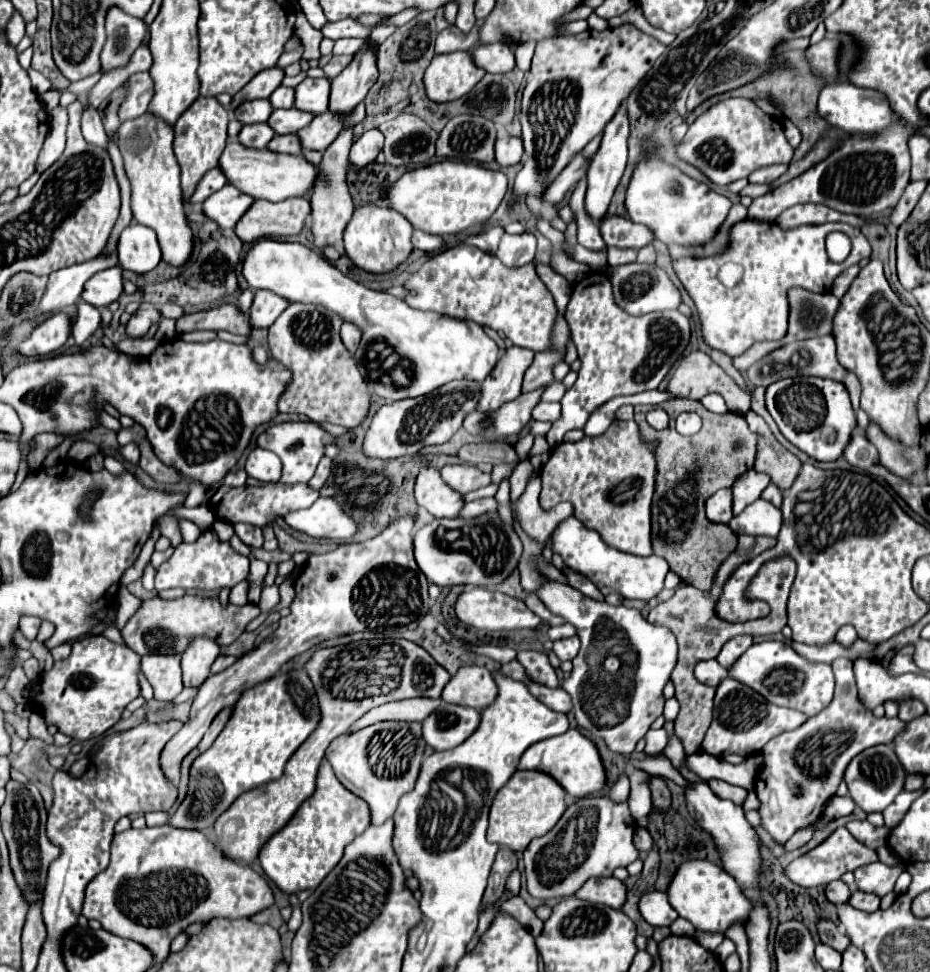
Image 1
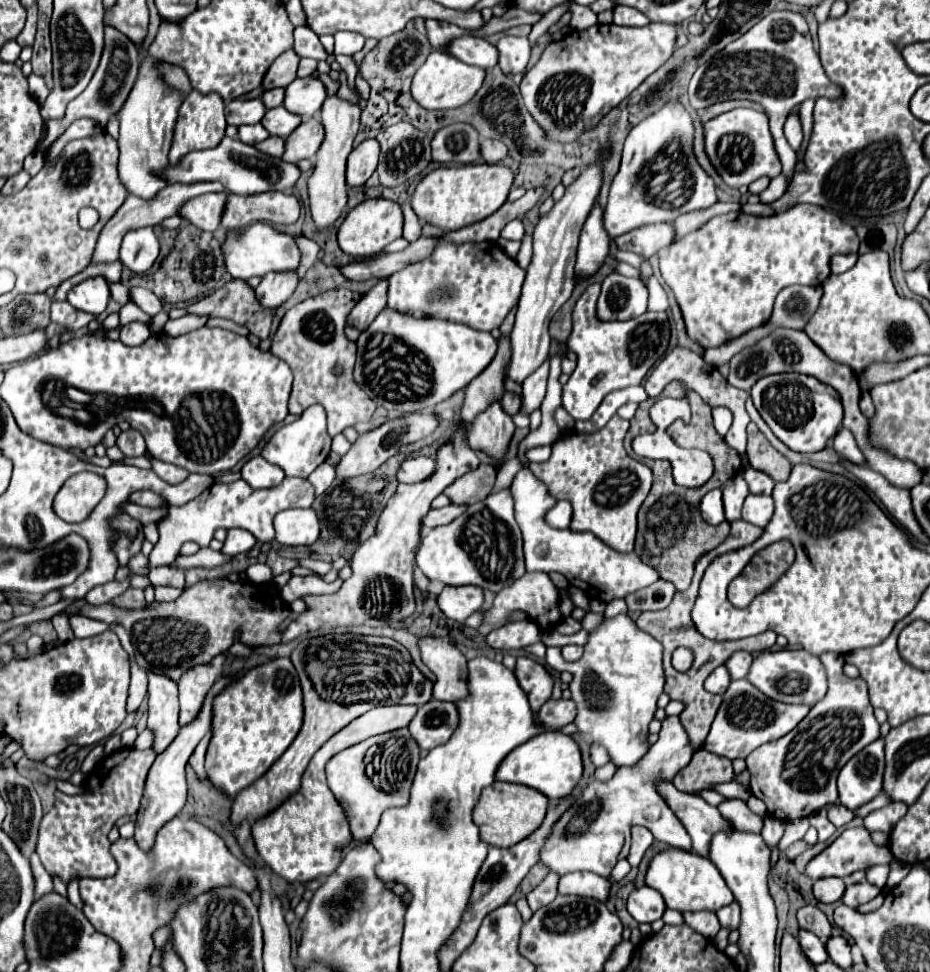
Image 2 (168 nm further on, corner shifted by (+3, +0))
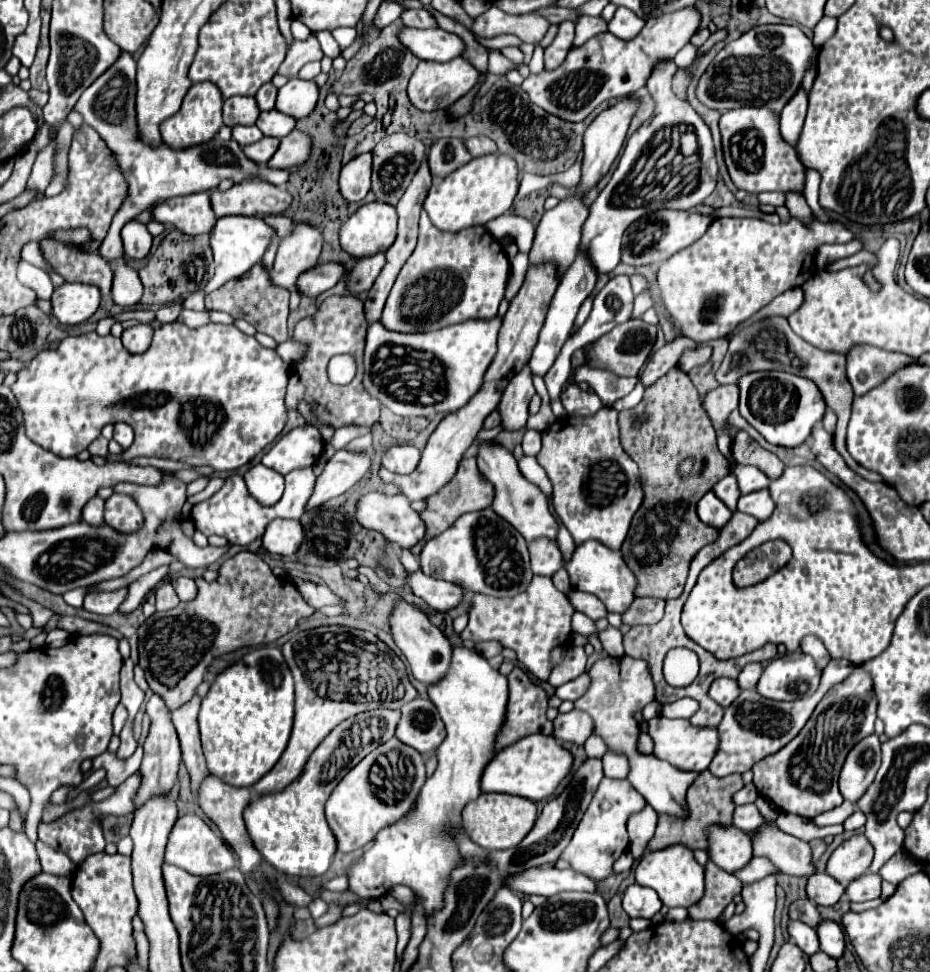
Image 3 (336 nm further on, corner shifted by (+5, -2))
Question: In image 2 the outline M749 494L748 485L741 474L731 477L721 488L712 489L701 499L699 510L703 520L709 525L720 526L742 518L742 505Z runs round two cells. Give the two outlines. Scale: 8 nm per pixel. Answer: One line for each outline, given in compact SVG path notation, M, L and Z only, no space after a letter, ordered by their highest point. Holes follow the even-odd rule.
M741 474L731 477L721 485L722 501L726 522L742 518L742 505L749 496L749 488Z
M715 488L707 492L703 499L701 499L699 510L703 520L709 525L720 526L720 524L724 524L724 522L726 522L726 517L721 489Z

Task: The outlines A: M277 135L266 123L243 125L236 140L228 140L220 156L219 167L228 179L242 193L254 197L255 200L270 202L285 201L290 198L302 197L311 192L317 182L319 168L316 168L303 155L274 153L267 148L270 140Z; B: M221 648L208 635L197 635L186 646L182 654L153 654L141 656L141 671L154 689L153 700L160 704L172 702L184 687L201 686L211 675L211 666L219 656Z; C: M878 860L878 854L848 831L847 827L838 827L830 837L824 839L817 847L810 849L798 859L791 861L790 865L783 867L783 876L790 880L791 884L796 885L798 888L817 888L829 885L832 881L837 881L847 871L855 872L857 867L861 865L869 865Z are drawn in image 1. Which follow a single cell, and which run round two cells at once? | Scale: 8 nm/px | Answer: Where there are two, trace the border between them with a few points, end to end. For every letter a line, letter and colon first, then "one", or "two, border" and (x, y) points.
A: two, border (235, 140), (247, 147), (266, 148)
B: two, border (181, 654), (180, 671), (182, 683), (185, 686)
C: one

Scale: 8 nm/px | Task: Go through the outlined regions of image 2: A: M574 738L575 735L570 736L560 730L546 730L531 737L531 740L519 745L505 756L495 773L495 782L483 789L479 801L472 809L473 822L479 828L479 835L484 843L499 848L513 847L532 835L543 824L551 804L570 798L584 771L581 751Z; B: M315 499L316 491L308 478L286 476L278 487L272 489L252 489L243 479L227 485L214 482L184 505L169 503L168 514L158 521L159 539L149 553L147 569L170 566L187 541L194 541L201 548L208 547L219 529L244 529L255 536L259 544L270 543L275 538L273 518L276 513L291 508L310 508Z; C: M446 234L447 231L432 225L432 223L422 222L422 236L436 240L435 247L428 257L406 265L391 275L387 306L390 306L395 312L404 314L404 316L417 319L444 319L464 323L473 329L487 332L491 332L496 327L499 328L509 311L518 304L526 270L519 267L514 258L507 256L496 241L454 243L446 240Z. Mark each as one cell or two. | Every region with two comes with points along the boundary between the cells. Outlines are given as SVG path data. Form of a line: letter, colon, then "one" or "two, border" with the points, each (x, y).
A: two, border (495, 782), (499, 780), (525, 784), (541, 792), (551, 803)
B: one
C: one

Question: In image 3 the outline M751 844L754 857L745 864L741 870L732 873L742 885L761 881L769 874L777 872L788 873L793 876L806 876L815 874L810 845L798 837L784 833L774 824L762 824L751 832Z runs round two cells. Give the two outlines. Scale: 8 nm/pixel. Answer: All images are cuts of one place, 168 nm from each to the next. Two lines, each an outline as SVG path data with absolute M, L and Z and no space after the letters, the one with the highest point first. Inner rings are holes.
M762 824L750 838L754 856L770 859L779 872L798 877L816 873L808 842L784 833L777 825Z
M754 856L752 860L749 860L749 863L745 864L745 867L735 871L732 875L737 877L742 885L746 885L761 881L765 876L777 872L779 872L779 869L771 863L770 859L763 856Z

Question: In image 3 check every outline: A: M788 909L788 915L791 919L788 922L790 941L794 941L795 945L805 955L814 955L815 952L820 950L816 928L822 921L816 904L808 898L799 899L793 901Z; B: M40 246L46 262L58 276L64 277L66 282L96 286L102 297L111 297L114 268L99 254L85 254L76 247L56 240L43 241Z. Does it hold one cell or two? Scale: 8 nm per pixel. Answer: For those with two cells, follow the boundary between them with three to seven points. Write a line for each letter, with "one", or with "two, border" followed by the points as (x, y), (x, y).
A: two, border (791, 920), (801, 920), (815, 928)
B: one

